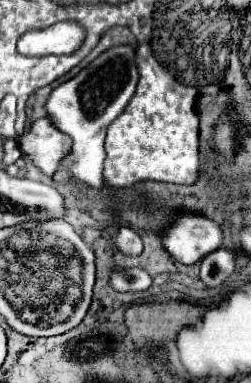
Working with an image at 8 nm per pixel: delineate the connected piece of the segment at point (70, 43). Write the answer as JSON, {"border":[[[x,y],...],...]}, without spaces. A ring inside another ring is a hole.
{"border":[[[58,22],[46,30],[26,32],[18,40],[18,52],[28,57],[68,56],[84,44],[84,28],[80,22]]]}

